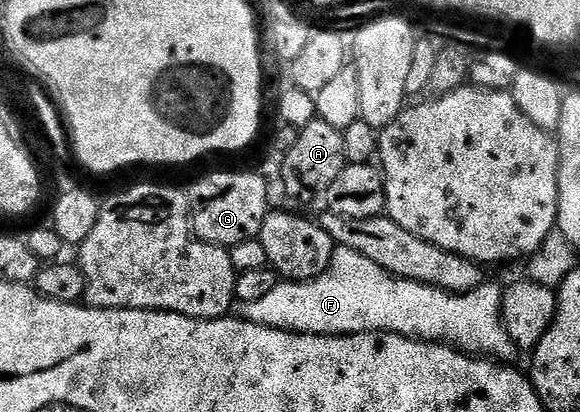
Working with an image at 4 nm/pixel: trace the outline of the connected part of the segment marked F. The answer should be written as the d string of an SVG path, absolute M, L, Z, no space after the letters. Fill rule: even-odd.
M334 247L333 261L321 276L314 280L278 282L260 302L243 302L234 299L232 315L238 320L250 320L268 328L284 332L305 332L308 336L350 336L356 332L394 332L400 336L412 336L415 340L448 344L466 354L478 358L492 358L497 362L513 362L519 356L515 342L507 334L505 313L502 312L505 293L502 285L483 282L470 292L448 292L430 284L404 280L393 276L383 266L375 266L371 258L363 258L350 248Z

